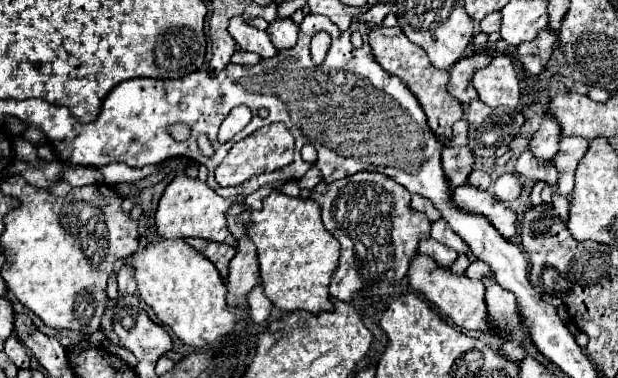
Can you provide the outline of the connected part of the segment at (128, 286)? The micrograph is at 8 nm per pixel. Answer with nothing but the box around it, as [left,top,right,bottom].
[118,264,136,294]

